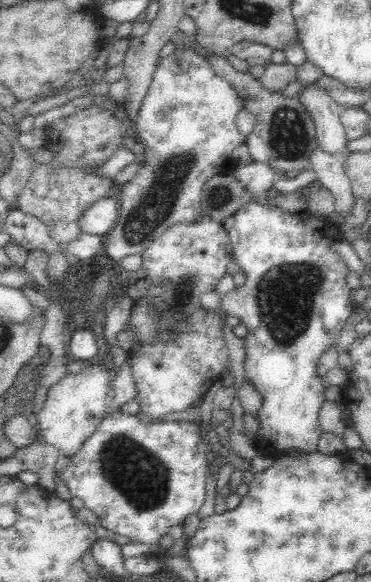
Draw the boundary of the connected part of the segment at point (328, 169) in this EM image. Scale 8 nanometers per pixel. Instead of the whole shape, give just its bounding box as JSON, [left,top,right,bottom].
[310,147,355,219]

